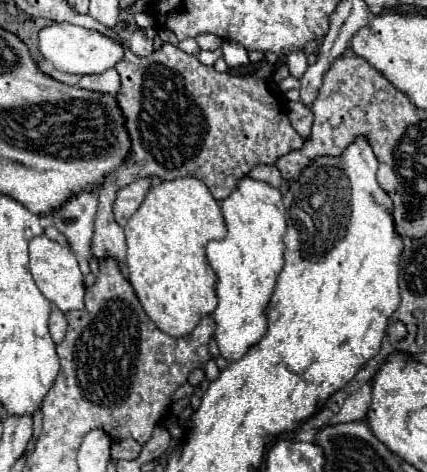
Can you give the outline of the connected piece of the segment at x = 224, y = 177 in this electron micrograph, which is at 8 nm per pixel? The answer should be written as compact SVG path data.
M164 44L148 58L138 58L126 48L126 56L116 64L120 74L120 92L116 94L116 102L124 112L124 126L130 136L130 152L124 164L108 178L104 178L98 186L98 214L94 222L92 236L92 256L106 258L112 256L120 260L124 266L126 260L126 238L120 224L114 220L114 200L116 192L144 176L158 176L162 180L174 180L180 176L194 176L202 180L216 200L224 200L236 188L236 182L246 176L252 168L260 164L276 164L276 160L290 150L296 150L304 144L304 138L292 128L282 104L270 94L266 82L254 74L250 76L232 76L220 74L212 66L204 66L198 62L194 54L186 54L184 50Z

